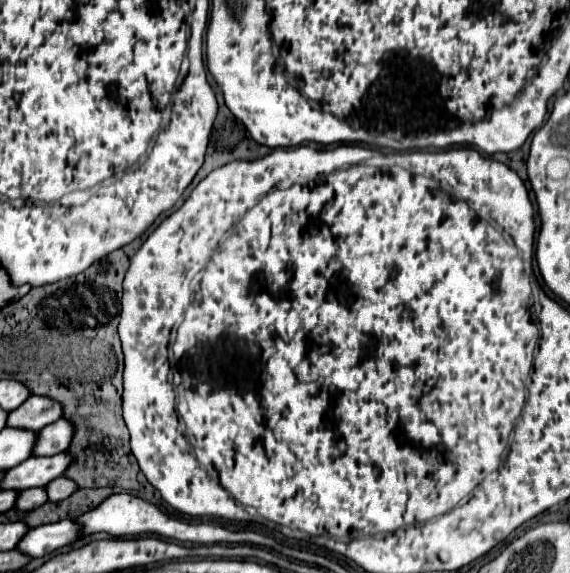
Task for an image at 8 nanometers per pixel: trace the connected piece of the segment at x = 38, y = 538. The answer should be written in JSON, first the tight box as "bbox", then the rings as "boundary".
{"bbox":[17,521,79,557],"boundary":[[[57,521],[49,525],[39,525],[25,533],[25,537],[17,543],[17,551],[29,555],[29,557],[43,557],[47,553],[53,553],[55,549],[75,541],[79,537],[79,527],[75,527],[73,521]]]}

